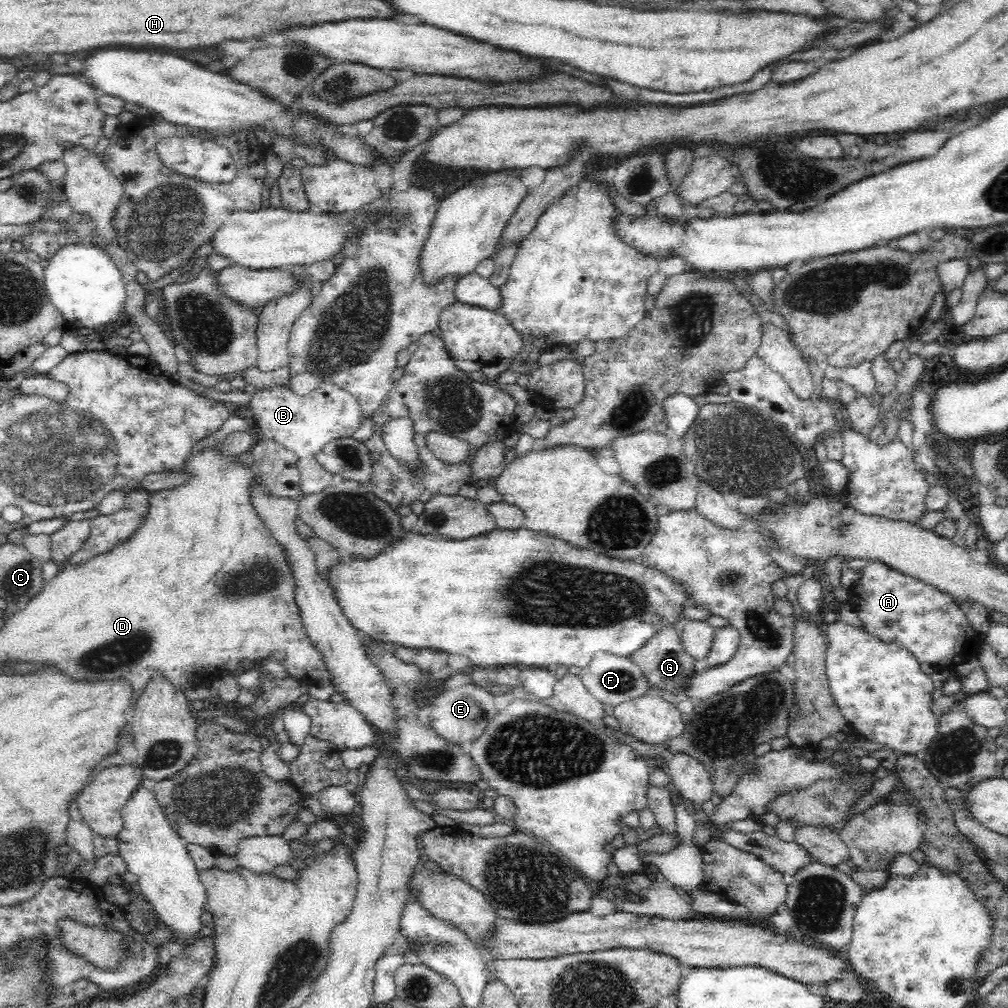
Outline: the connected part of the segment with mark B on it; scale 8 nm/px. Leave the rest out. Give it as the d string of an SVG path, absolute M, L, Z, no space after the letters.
M289 382L274 388L264 388L252 394L250 408L264 439L272 439L296 453L302 495L316 494L337 481L317 460L316 453L332 440L349 437L358 430L363 414L355 396L334 383L320 382L304 396L294 394Z

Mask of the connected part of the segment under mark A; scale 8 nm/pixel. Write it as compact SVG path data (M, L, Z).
M880 561L864 566L858 574L857 584L850 588L849 604L856 610L866 632L883 639L884 642L899 642L914 655L918 663L926 662L935 668L954 668L978 655L984 636L970 627L965 611L948 594L943 594L934 586L916 578L901 574Z

